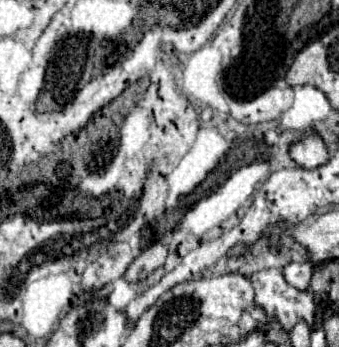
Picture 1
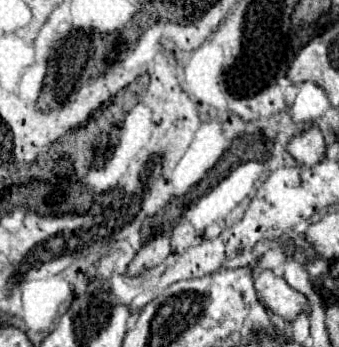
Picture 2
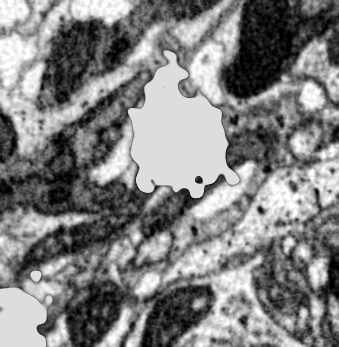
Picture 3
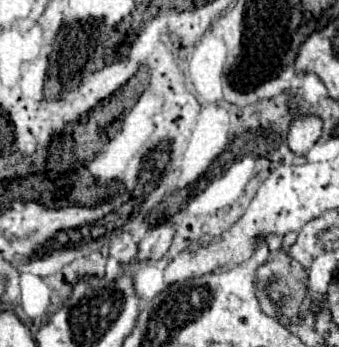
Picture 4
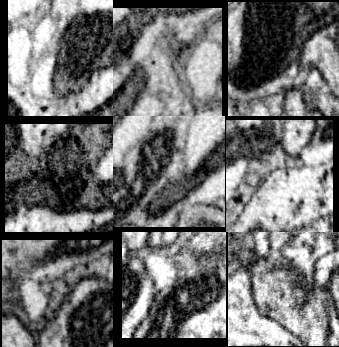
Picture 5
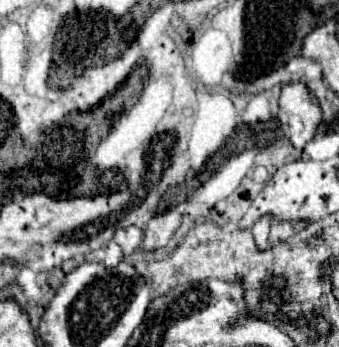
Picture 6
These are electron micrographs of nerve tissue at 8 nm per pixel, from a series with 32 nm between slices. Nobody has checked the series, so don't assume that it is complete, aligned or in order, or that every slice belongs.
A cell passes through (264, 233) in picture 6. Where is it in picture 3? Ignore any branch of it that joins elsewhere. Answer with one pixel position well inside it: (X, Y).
(222, 313)

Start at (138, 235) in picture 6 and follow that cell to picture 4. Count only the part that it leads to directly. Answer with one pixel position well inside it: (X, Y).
(123, 249)

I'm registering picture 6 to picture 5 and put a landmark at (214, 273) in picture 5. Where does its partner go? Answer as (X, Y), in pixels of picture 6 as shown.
(205, 282)

